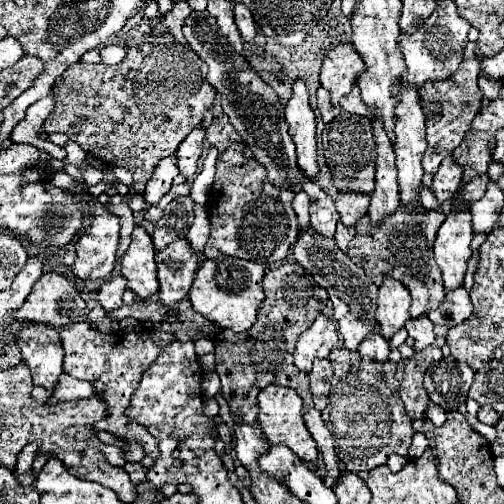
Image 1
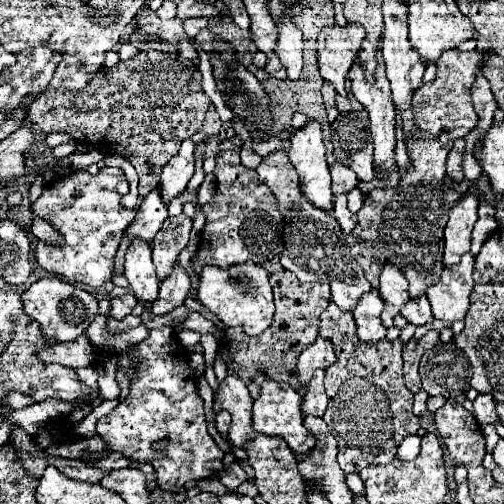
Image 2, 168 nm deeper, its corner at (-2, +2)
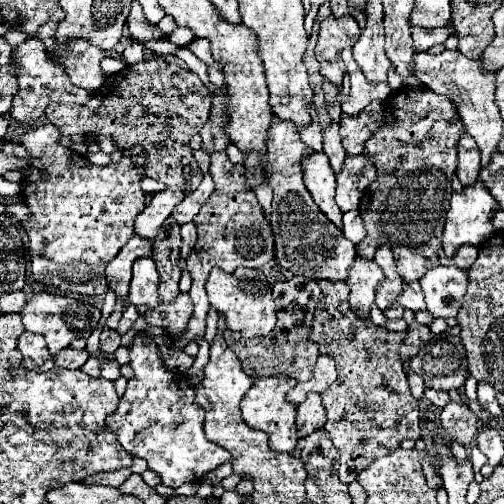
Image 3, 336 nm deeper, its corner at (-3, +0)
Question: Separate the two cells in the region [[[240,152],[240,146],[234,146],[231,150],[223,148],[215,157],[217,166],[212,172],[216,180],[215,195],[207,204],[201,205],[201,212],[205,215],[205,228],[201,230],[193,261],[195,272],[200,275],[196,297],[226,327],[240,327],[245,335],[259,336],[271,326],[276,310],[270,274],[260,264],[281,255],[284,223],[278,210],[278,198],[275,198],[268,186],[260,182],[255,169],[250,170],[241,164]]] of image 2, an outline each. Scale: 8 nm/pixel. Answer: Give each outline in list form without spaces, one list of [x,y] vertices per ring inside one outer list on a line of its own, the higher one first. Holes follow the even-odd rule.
[[[240,146],[231,150],[223,148],[215,157],[217,166],[212,172],[216,180],[215,195],[207,204],[201,205],[205,228],[201,230],[193,261],[198,274],[203,266],[226,269],[248,261],[260,265],[282,253],[284,223],[278,210],[278,198],[260,182],[255,169],[250,170],[241,164],[240,152]]]
[[[254,262],[235,264],[229,268],[203,266],[196,297],[210,312],[215,314],[226,327],[240,327],[245,335],[259,336],[272,324],[275,305],[270,274]]]

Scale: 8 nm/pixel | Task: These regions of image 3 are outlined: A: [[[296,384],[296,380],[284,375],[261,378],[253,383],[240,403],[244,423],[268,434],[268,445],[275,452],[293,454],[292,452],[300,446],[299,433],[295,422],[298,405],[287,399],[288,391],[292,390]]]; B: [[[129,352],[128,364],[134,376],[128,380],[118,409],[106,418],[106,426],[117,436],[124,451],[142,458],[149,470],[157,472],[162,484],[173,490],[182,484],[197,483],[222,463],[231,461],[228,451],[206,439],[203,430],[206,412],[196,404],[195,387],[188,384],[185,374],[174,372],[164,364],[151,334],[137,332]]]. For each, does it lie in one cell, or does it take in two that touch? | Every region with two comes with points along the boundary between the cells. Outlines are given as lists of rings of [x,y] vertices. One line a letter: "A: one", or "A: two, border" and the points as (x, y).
A: one
B: one

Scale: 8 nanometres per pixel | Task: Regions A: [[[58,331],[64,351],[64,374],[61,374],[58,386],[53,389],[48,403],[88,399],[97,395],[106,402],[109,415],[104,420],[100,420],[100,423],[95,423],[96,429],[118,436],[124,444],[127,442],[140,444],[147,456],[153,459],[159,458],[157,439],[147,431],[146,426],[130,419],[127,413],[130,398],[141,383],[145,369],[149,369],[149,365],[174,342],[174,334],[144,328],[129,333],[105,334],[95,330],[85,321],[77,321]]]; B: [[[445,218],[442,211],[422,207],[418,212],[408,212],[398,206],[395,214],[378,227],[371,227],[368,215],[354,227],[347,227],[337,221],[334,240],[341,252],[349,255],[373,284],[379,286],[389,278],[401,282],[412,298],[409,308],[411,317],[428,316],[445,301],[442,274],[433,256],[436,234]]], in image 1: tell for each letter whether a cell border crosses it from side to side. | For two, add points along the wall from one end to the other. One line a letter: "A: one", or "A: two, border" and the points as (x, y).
A: two, border (64, 373), (86, 380), (92, 385), (96, 394)
B: two, border (354, 226), (355, 232), (348, 247), (349, 254)

